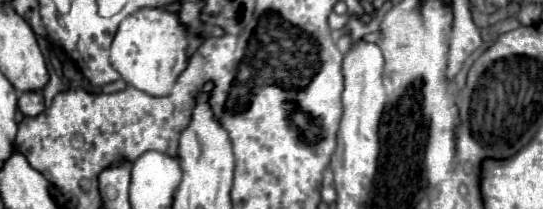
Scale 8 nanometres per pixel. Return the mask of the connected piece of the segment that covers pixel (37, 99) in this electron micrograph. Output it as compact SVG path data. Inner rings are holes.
M42 91L22 93L20 99L18 99L18 109L26 117L36 117L38 113L42 113L44 111L44 95L42 95Z

